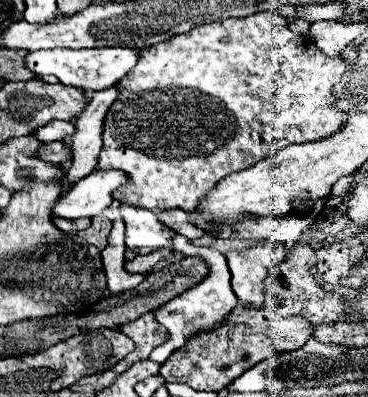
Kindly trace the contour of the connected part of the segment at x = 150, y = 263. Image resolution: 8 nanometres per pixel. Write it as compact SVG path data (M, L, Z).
M161 248L161 250L155 250L151 254L145 254L145 256L137 256L133 260L125 260L125 270L129 274L149 274L153 266L157 266L159 262L163 260L169 260L173 256L173 250L169 248Z

